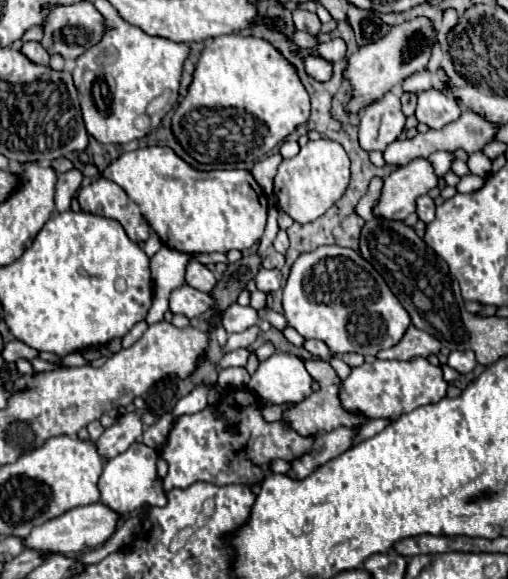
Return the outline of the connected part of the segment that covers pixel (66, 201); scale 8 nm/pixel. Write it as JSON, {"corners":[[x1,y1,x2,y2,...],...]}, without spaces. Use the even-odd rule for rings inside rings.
{"corners":[[68,170,68,172,64,172,64,174,58,174,56,196,54,196,56,212,66,212,66,210,70,210,72,196,74,196,76,190,80,188,82,178,84,178,84,176,82,176,82,172,78,172,78,170]]}

